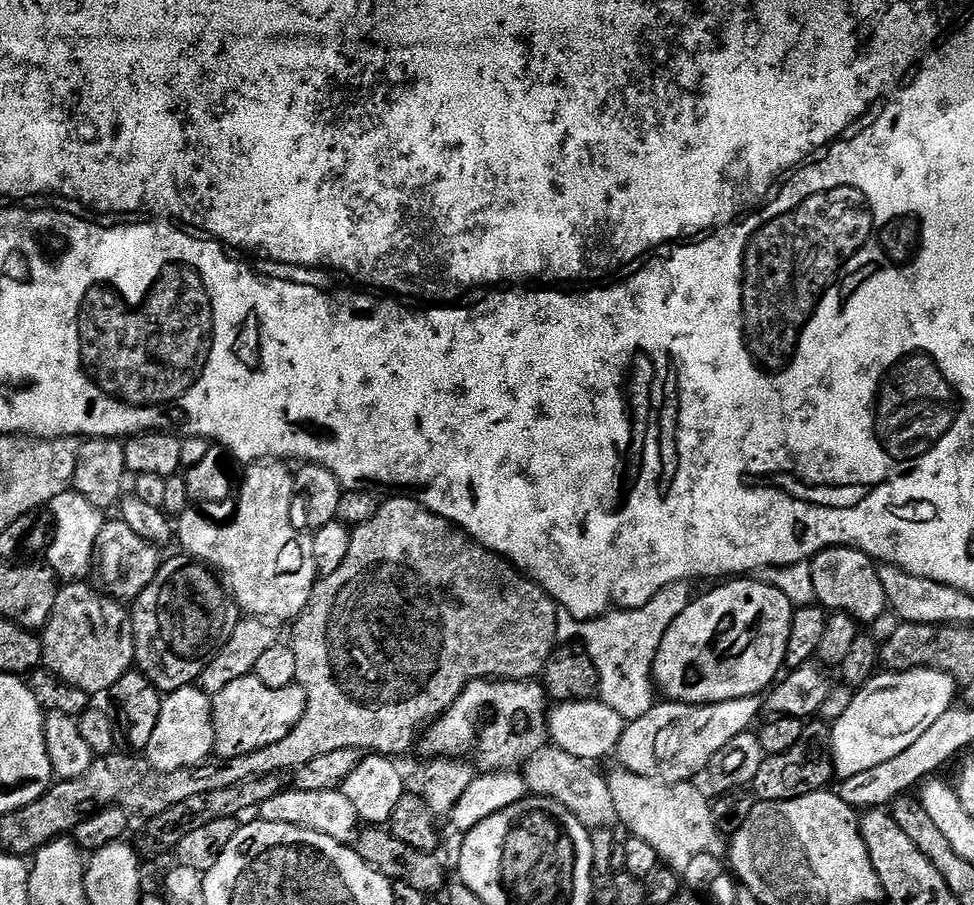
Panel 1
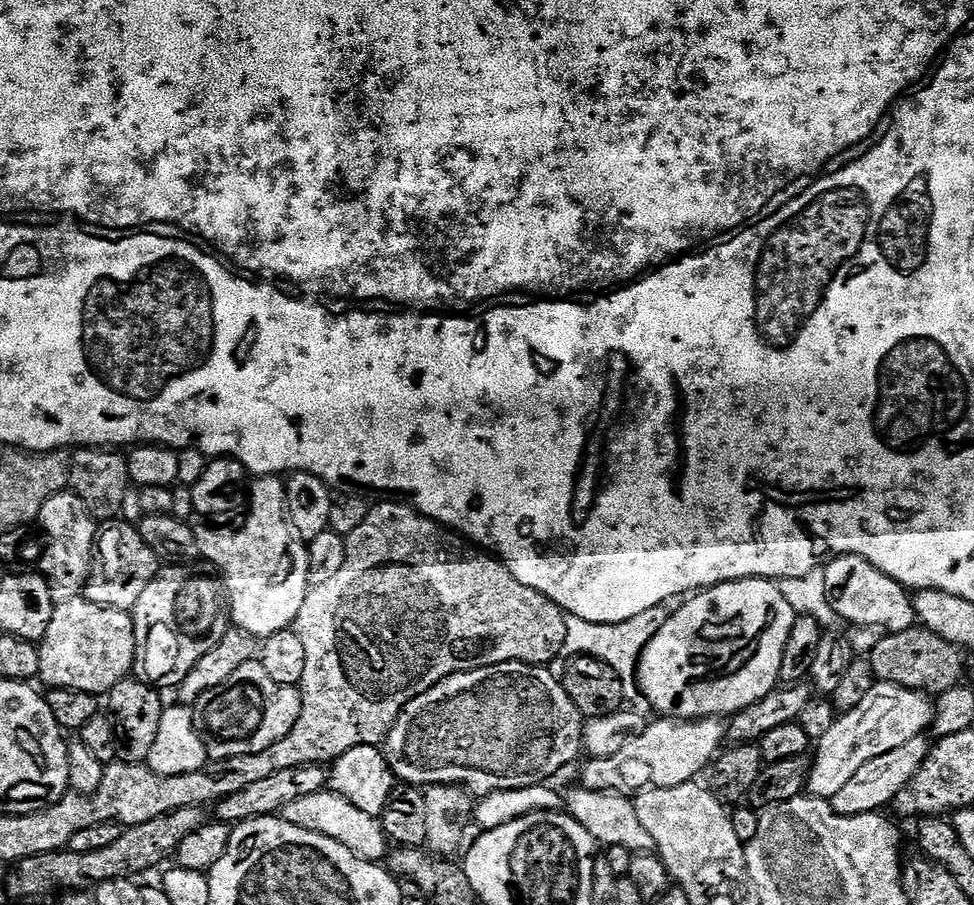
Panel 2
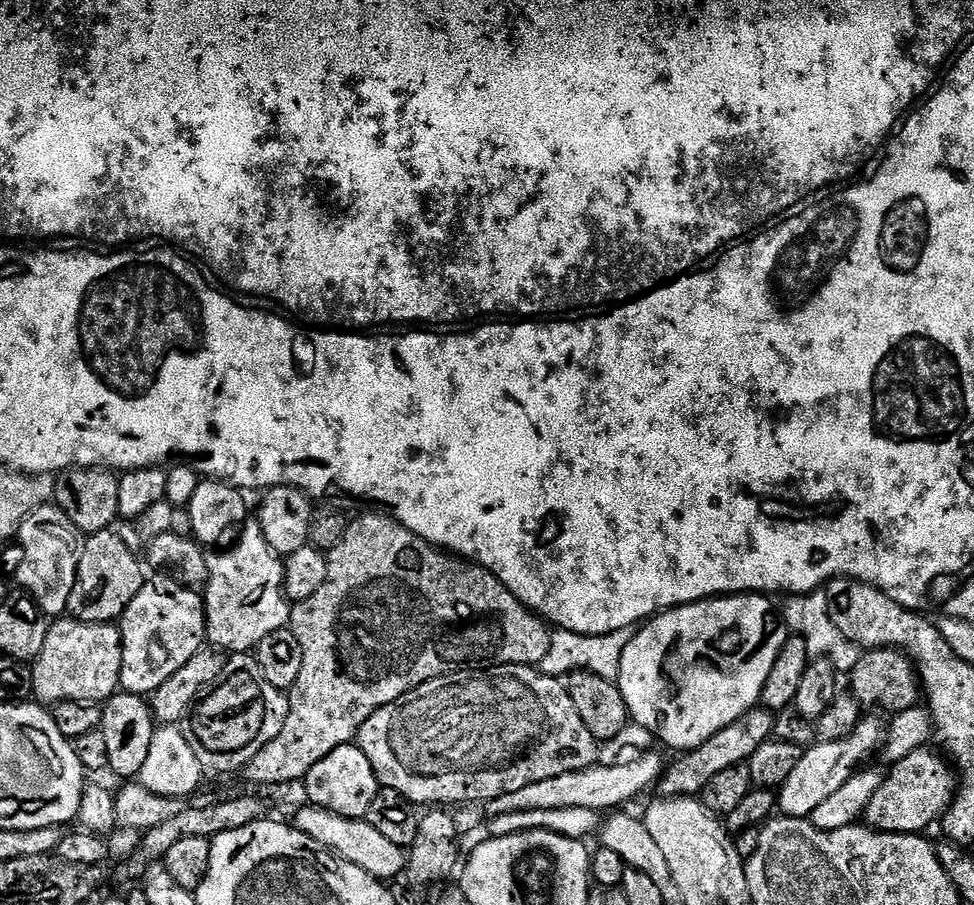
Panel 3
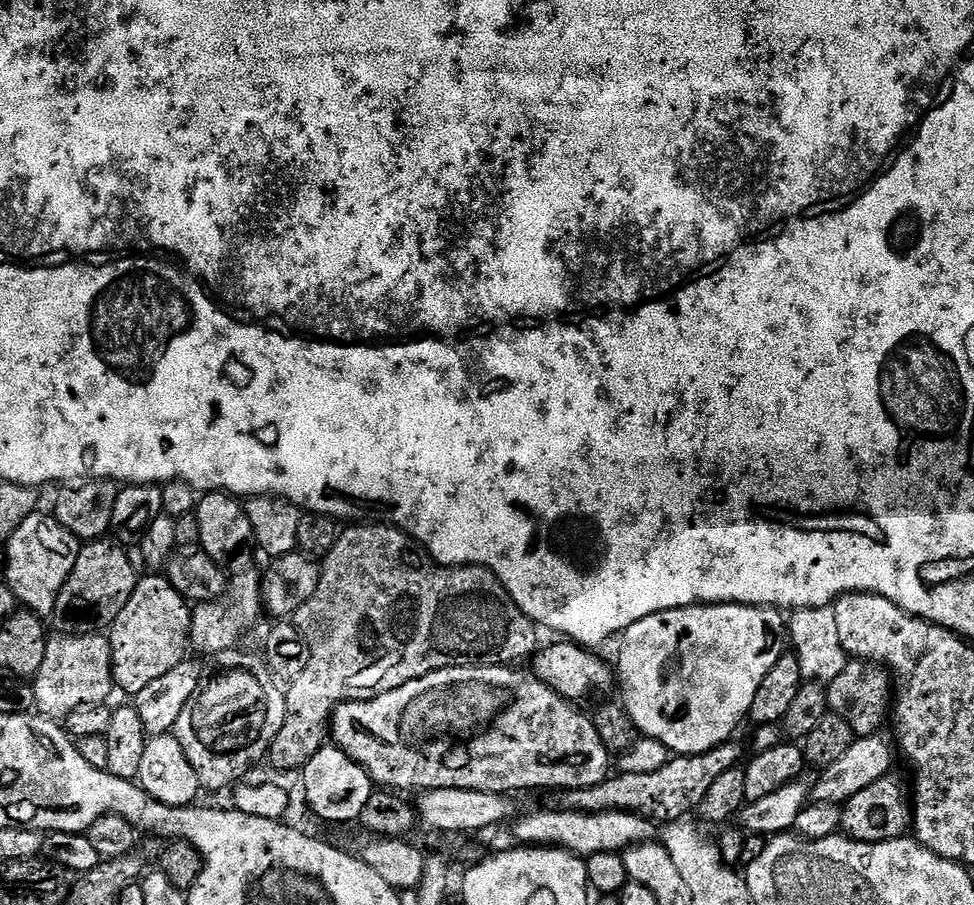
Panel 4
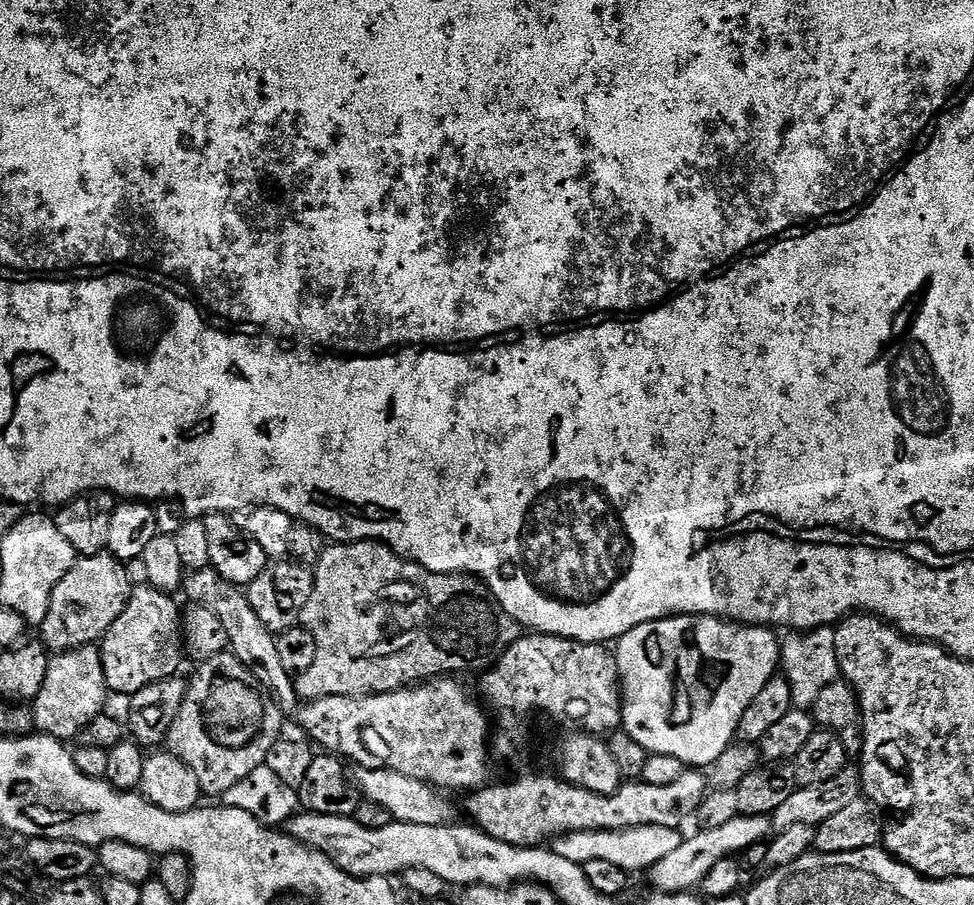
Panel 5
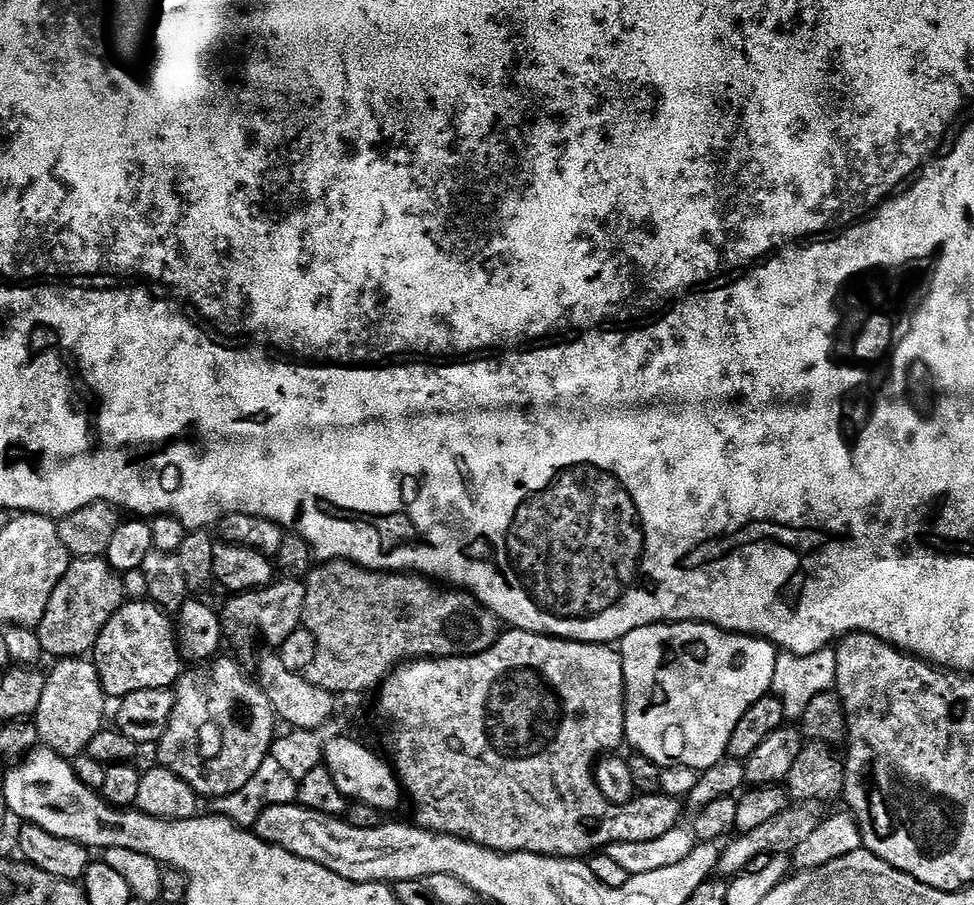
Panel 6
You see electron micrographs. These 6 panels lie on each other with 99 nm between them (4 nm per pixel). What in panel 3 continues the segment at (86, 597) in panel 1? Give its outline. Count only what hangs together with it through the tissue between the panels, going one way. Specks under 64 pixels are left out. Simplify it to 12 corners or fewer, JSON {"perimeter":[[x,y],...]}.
{"perimeter":[[53,619],[32,696],[107,702],[120,688],[115,623]]}

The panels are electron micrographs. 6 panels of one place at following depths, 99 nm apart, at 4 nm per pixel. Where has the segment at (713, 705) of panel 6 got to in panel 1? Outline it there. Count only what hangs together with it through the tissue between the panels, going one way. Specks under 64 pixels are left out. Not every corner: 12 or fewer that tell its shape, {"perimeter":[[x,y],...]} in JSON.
{"perimeter":[[759,578],[697,595],[652,675],[678,704],[760,696],[794,611]]}

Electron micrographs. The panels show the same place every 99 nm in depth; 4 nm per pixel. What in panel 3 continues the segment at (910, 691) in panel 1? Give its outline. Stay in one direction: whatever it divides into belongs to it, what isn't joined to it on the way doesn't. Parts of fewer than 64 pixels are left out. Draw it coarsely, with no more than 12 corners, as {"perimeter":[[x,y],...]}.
{"perimeter":[[865,715],[846,738],[807,749],[778,792],[783,815],[808,818],[886,739]]}

